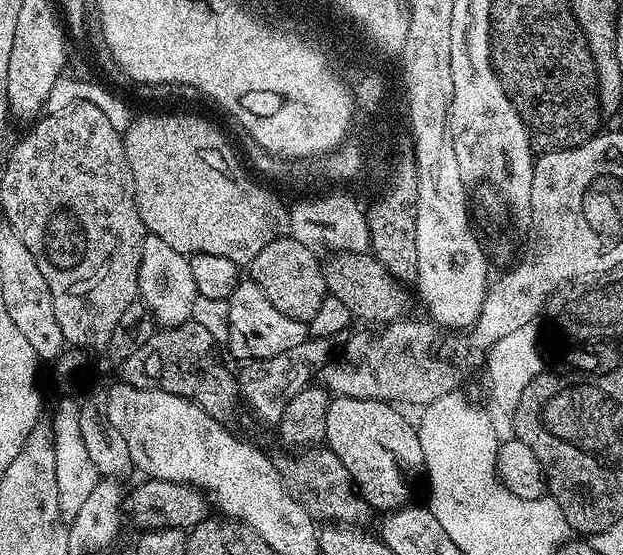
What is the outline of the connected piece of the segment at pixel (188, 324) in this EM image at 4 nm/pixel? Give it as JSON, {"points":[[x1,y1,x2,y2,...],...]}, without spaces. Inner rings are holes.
{"points":[[188,319,174,327,163,327,153,334,149,343,145,343,145,347,141,347,141,351,133,351,133,355,129,355,129,359,123,362,121,372,124,378,122,380,126,384,138,387,146,383,148,386,163,389,173,395,190,398,206,407,231,405,235,397,237,401,237,381,233,373,231,377,230,371,223,366,223,361,215,354,215,349,217,349,217,343,209,335,209,331,205,331,205,327,201,327,196,321]]}

